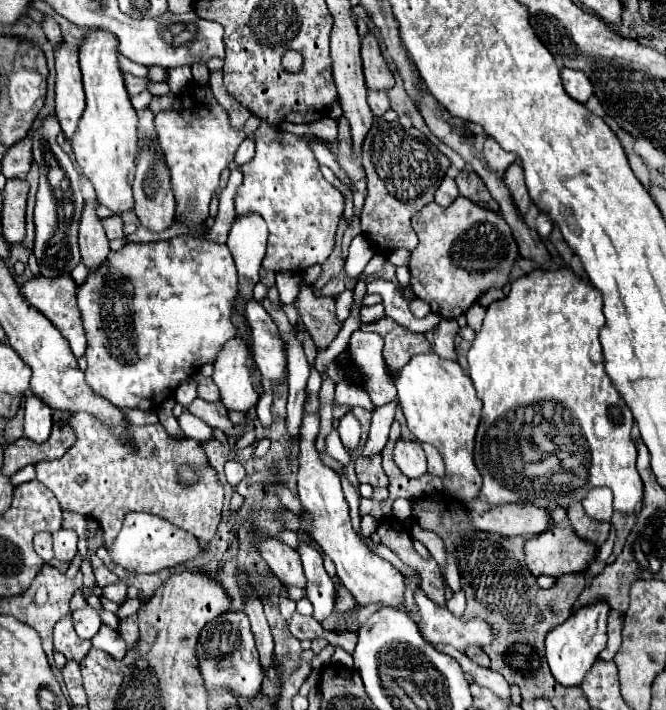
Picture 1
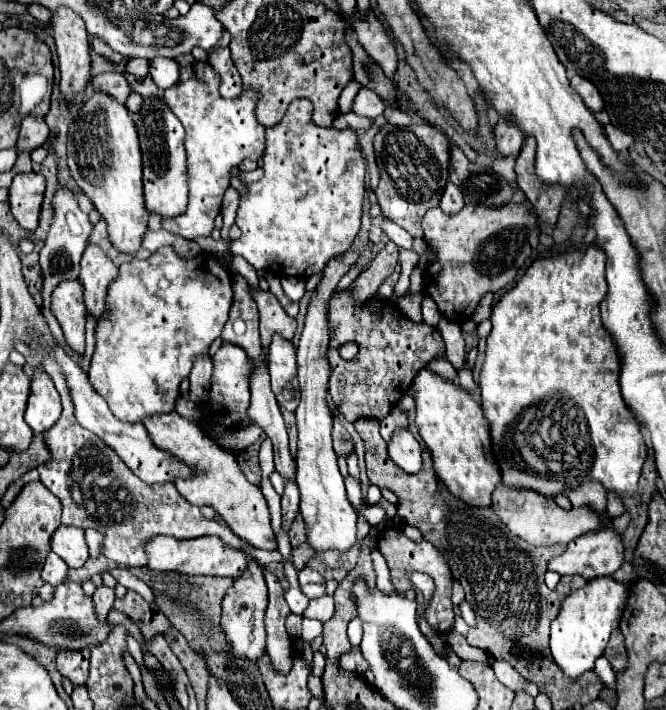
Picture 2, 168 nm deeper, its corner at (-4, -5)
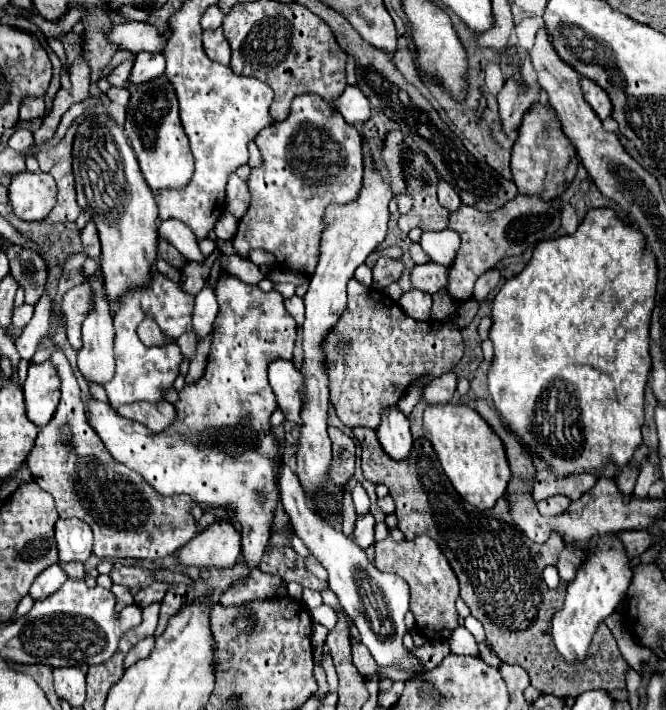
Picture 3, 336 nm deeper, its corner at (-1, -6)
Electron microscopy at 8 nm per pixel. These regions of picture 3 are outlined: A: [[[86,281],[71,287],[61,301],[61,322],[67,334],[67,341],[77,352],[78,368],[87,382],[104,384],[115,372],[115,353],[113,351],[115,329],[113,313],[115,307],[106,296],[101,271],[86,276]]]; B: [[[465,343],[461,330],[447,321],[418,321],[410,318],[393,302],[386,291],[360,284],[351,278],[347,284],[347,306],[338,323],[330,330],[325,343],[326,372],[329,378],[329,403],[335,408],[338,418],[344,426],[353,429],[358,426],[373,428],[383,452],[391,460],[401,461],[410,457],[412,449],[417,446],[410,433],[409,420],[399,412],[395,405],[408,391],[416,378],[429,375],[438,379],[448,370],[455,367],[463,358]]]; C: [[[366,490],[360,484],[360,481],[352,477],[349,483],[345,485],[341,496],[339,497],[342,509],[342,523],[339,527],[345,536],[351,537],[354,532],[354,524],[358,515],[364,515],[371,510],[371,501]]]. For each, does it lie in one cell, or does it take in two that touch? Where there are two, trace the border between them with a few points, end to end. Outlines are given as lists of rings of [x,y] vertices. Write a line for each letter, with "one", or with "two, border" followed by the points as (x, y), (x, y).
A: two, border (86, 281), (90, 289), (92, 303), (80, 329), (82, 344), (78, 351)
B: two, border (394, 407), (389, 407), (381, 415), (380, 423), (376, 429)
C: two, border (348, 484), (352, 500), (357, 515)

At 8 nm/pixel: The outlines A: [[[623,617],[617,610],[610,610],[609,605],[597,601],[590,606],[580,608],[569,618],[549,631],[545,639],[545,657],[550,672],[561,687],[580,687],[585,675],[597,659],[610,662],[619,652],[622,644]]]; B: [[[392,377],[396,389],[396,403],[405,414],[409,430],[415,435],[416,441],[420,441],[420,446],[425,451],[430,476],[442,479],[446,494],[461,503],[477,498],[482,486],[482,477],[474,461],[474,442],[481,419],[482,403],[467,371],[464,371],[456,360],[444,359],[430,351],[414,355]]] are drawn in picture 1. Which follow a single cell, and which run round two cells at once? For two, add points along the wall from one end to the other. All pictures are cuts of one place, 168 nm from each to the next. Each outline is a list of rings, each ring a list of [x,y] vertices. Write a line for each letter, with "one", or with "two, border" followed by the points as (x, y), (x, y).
A: two, border (610, 610), (607, 613), (605, 624), (606, 644), (598, 653), (598, 658)
B: two, border (420, 442), (426, 441), (431, 443), (439, 452), (444, 463), (444, 479)

